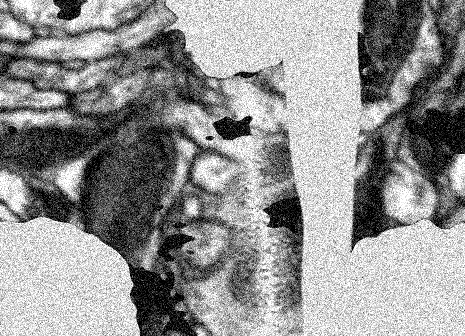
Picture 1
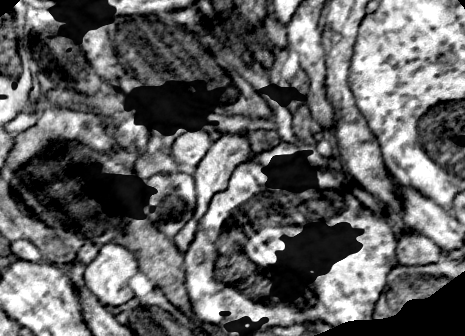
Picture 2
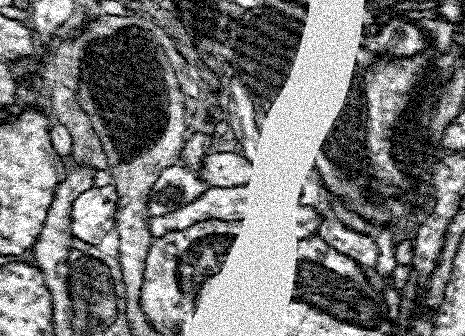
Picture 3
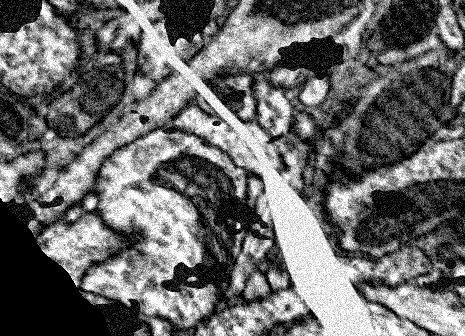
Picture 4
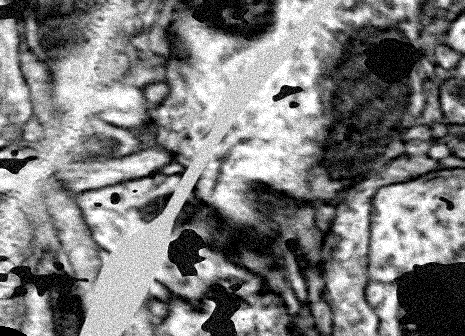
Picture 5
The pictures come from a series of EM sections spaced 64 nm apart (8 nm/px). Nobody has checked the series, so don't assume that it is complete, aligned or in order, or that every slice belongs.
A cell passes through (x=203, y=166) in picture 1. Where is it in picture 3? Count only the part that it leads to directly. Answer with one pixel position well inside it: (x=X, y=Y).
(x=221, y=169)

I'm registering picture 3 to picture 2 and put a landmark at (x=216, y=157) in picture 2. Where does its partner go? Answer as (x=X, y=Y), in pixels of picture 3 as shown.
(x=301, y=215)

